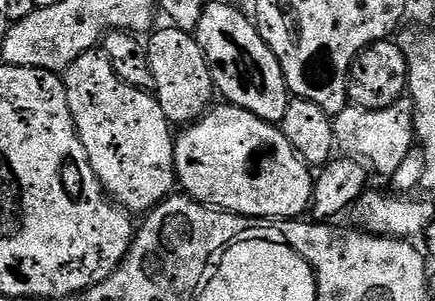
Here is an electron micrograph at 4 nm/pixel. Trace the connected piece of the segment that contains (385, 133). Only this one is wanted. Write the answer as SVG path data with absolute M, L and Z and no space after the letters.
M407 98L399 99L385 109L367 109L349 104L341 113L334 115L333 124L338 149L369 163L383 176L390 176L396 171L415 144L413 108Z

